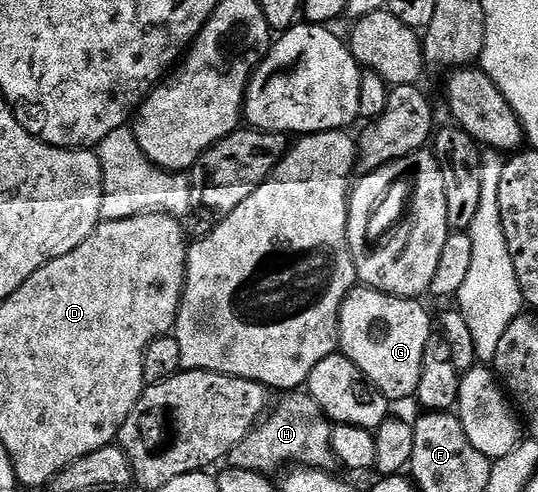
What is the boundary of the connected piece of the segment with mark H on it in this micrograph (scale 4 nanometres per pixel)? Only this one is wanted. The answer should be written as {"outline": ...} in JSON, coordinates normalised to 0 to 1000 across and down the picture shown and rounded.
{"outline":[[[537,797],[524,809],[530,811],[515,827],[509,823],[472,866],[470,876],[431,915],[422,933],[424,945],[437,955],[480,955],[494,967],[506,965],[506,955],[539,943],[546,949],[574,947],[580,955],[617,957],[628,945],[615,911],[621,860],[613,858],[600,829],[593,829],[589,815],[572,797]]]}

